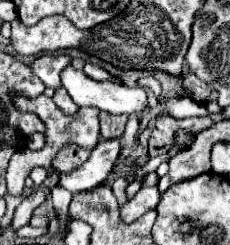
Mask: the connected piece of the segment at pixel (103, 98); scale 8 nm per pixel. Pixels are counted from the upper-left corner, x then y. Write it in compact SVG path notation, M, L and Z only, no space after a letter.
M72 66L62 72L62 86L78 106L96 106L110 114L136 114L140 118L148 106L142 86L96 82Z

